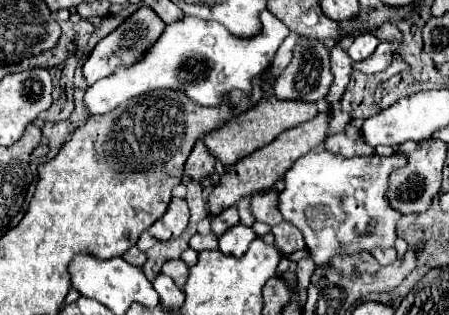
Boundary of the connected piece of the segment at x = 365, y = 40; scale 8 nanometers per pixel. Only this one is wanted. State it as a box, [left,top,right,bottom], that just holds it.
[347,33,379,61]

